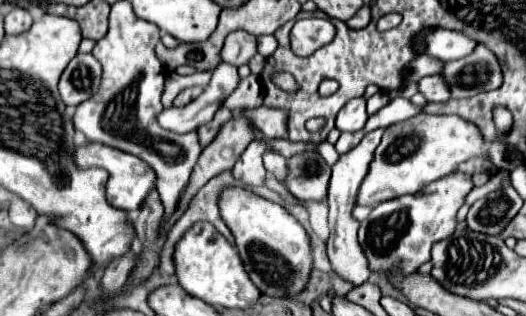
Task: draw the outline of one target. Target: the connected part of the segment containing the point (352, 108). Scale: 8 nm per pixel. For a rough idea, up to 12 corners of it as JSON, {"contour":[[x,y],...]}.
{"contour":[[355,98],[339,110],[339,132],[357,132],[369,114],[365,98]]}

